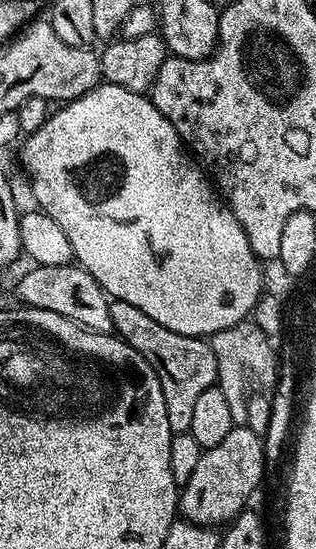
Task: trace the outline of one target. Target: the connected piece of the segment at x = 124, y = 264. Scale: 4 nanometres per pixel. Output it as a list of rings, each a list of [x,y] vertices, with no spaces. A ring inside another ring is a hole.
[[[107,82],[94,87],[78,99],[63,102],[59,107],[62,108],[59,111],[57,108],[51,113],[44,121],[44,125],[40,125],[40,129],[36,129],[21,140],[22,167],[30,178],[30,191],[38,202],[35,204],[41,211],[48,213],[48,217],[52,217],[52,221],[56,221],[60,229],[64,229],[64,234],[72,245],[77,266],[92,273],[92,277],[96,277],[98,284],[111,299],[128,301],[128,305],[136,305],[136,309],[148,313],[152,321],[160,321],[160,325],[164,325],[164,329],[172,329],[172,333],[211,337],[218,331],[226,330],[245,320],[264,294],[263,264],[258,255],[252,253],[252,245],[248,245],[248,237],[244,237],[244,229],[240,229],[240,221],[236,221],[234,214],[220,198],[215,184],[208,178],[205,170],[188,154],[182,138],[176,133],[168,117],[164,117],[164,113],[160,113],[160,109],[156,109],[156,105],[150,102],[145,94],[120,89],[120,85]]]

